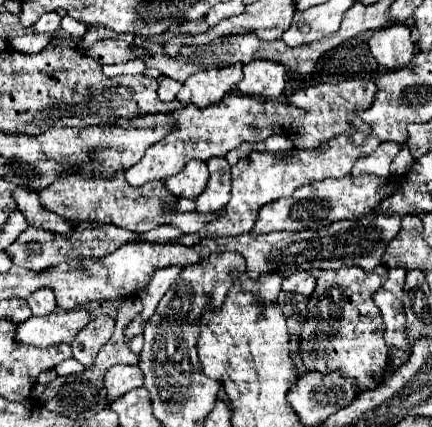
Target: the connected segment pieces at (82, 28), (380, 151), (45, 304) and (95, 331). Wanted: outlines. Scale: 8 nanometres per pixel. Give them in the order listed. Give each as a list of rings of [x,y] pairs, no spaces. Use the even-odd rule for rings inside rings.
[[[64,15],[62,17],[62,21],[60,21],[60,29],[66,33],[66,35],[70,35],[70,37],[74,37],[74,39],[80,39],[84,33],[86,33],[86,25],[84,23],[78,23],[78,21],[72,21],[72,17],[68,17],[68,15]]]
[[[380,143],[380,147],[368,155],[362,157],[360,161],[356,161],[356,165],[352,167],[352,175],[376,175],[376,177],[388,177],[390,175],[390,163],[394,159],[394,155],[400,151],[398,143]]]
[[[50,289],[34,291],[26,301],[28,301],[30,309],[32,309],[32,315],[48,315],[48,313],[52,313],[56,309],[54,293]]]
[[[98,315],[84,327],[84,331],[78,331],[76,339],[72,341],[72,353],[74,359],[78,359],[84,367],[90,367],[96,359],[96,353],[100,347],[110,339],[114,331],[114,319],[110,315]]]

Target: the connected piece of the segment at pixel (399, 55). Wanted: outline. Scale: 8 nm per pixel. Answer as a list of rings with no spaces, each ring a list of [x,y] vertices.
[[[402,23],[382,27],[370,37],[368,45],[374,59],[386,69],[406,67],[414,57],[414,43],[410,39],[410,29]]]

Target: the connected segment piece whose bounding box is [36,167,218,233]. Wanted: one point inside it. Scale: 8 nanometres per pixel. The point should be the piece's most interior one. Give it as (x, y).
(78, 194)

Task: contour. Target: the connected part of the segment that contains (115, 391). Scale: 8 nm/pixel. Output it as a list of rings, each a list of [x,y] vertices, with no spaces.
[[[114,365],[106,377],[104,377],[104,389],[106,389],[106,401],[120,399],[132,389],[138,389],[144,385],[144,375],[140,367],[136,365]]]

